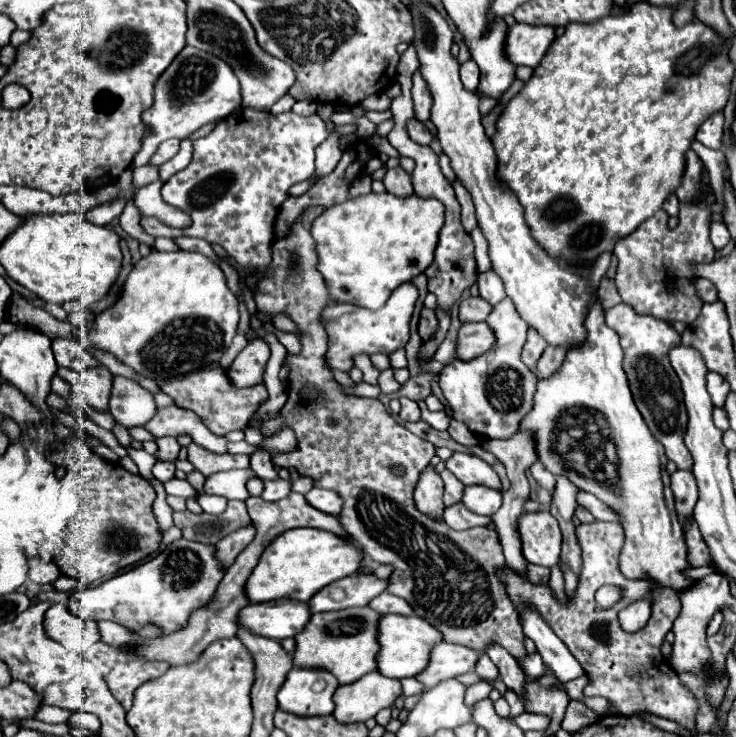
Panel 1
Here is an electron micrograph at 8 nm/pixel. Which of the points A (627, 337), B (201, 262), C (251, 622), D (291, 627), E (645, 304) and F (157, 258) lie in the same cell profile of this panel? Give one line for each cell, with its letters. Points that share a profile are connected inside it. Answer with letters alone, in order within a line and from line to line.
A
B F
C D
E

